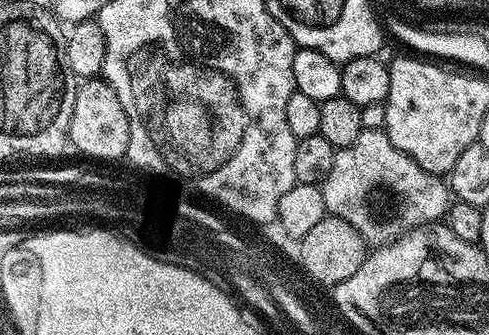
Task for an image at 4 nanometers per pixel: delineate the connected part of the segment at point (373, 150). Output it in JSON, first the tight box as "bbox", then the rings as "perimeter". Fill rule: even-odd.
{"bbox":[320,129,451,248],"perimeter":[[[364,129],[355,144],[340,147],[331,173],[320,187],[326,211],[347,220],[373,248],[389,246],[421,226],[440,223],[451,205],[446,179],[427,172],[407,152],[391,144],[384,129]]]}

